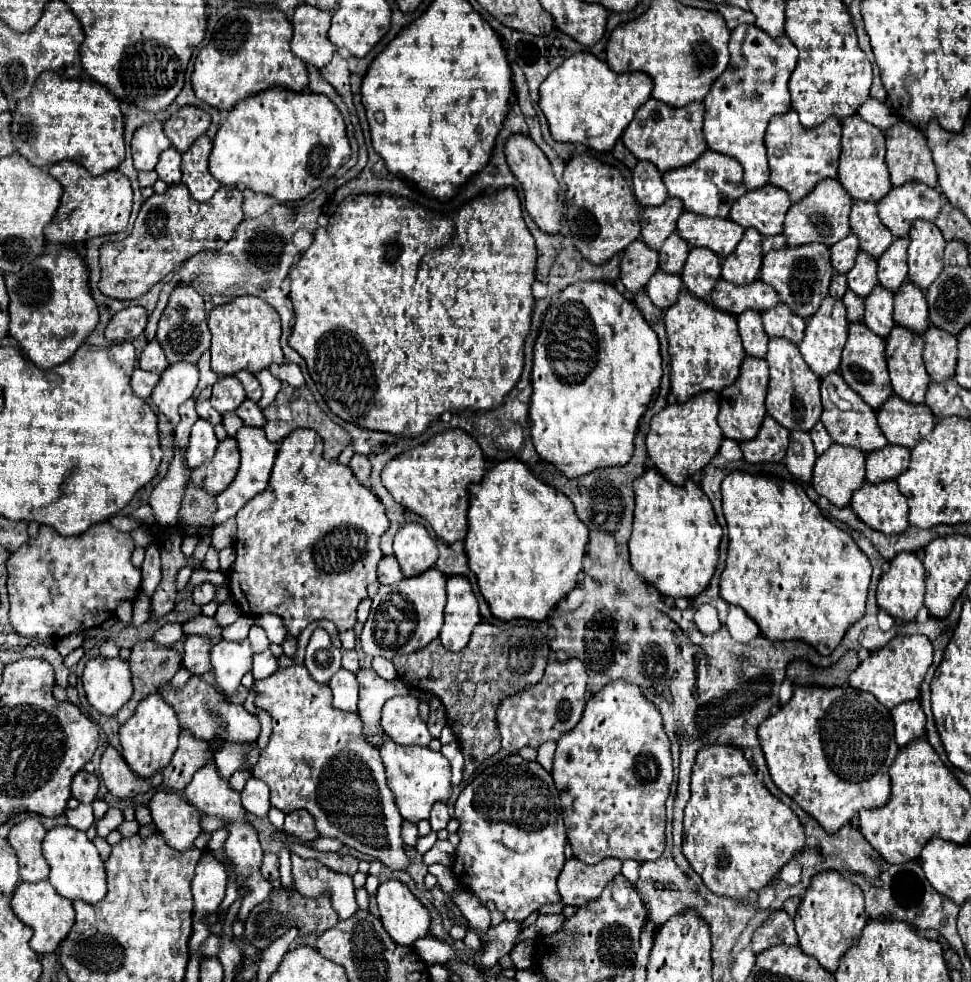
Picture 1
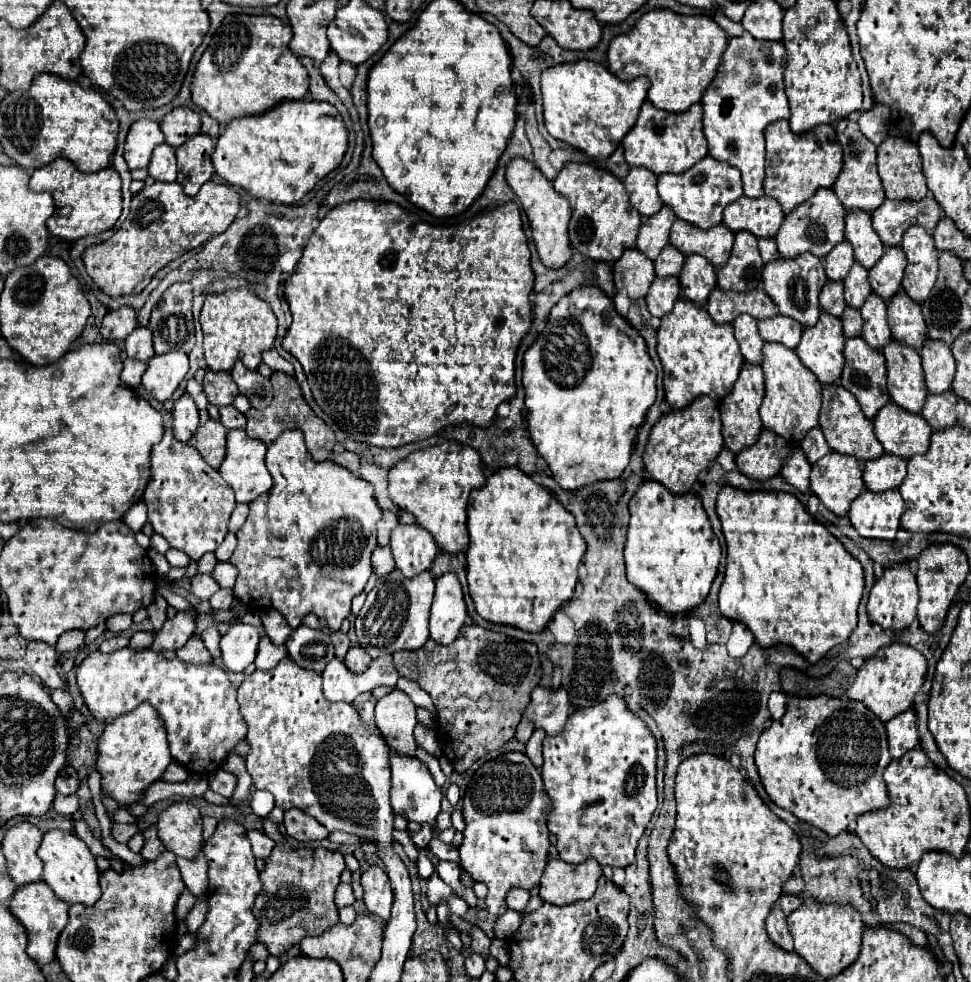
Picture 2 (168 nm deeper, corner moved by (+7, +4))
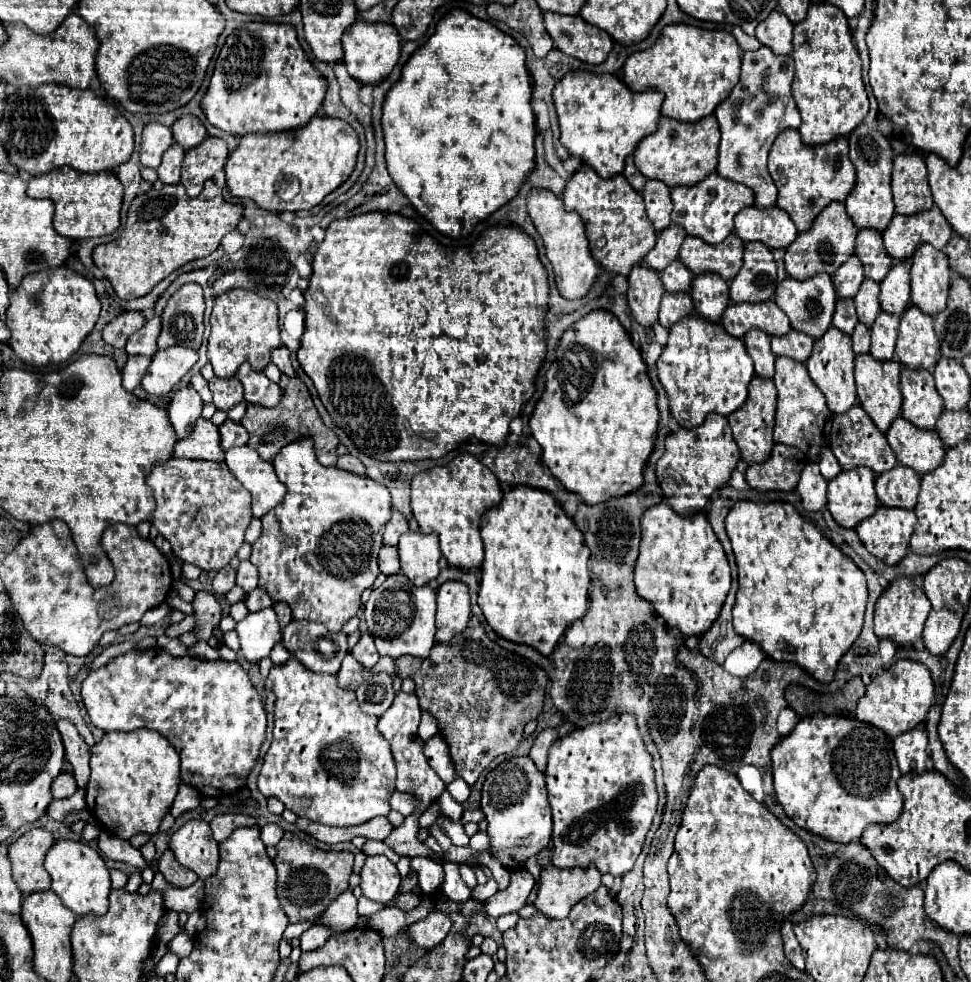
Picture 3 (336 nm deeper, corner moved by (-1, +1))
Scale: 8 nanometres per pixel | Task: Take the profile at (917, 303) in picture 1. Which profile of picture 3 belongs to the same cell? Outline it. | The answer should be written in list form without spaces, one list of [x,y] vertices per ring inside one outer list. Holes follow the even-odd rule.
[[[911,305],[901,315],[895,355],[907,369],[933,369],[941,359],[939,339],[933,331],[933,317],[927,317],[921,309]]]

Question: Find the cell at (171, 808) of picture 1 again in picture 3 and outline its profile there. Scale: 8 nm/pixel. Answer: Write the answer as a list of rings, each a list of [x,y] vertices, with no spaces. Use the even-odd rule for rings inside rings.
[[[189,821],[171,837],[175,859],[195,871],[199,879],[209,879],[219,865],[219,843],[211,835],[207,821]]]

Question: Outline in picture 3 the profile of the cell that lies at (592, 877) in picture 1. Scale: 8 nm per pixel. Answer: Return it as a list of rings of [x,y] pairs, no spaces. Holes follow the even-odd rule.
[[[543,867],[539,875],[539,889],[533,907],[551,919],[565,919],[569,909],[593,893],[601,885],[601,873],[589,869],[559,869]]]

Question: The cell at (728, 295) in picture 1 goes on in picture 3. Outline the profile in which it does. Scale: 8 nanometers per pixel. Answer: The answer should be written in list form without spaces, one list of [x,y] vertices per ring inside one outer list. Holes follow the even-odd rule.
[[[773,299],[763,303],[731,303],[721,321],[725,331],[737,339],[741,339],[749,329],[761,329],[773,337],[791,331],[789,319]]]

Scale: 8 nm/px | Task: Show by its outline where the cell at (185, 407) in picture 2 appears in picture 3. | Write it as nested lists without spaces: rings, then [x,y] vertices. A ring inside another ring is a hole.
[[[191,385],[173,391],[167,405],[167,417],[177,433],[177,439],[183,439],[191,433],[195,419],[201,415],[201,409],[203,409],[203,401]]]

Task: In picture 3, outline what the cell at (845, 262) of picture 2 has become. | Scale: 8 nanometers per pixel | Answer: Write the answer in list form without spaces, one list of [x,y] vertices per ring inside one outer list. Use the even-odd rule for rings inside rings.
[[[851,255],[839,269],[837,273],[833,275],[833,283],[835,283],[835,289],[837,289],[837,295],[839,299],[853,299],[863,283],[865,275],[863,275],[863,265],[861,261]]]

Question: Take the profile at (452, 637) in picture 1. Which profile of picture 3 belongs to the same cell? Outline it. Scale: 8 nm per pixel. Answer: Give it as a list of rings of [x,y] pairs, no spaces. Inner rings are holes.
[[[447,581],[437,589],[437,635],[439,643],[451,641],[461,633],[471,617],[467,585],[461,581]]]

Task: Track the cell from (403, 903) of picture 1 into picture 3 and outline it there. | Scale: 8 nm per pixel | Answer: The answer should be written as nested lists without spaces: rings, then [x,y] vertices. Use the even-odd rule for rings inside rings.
[[[383,855],[367,857],[361,871],[361,891],[367,899],[387,905],[395,899],[399,883],[401,877],[395,863],[391,863]]]

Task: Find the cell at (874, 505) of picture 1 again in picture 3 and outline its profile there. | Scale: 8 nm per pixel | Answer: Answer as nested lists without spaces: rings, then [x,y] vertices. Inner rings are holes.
[[[879,507],[875,515],[857,525],[857,535],[865,549],[887,565],[897,565],[909,547],[917,517],[907,509]]]

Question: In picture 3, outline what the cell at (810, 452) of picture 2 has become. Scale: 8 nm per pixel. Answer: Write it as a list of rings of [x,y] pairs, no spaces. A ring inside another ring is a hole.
[[[823,449],[823,451],[821,451],[819,467],[821,467],[821,475],[823,475],[825,479],[829,479],[829,481],[841,473],[841,467],[839,467],[839,463],[837,463],[835,455],[833,455],[829,449]]]

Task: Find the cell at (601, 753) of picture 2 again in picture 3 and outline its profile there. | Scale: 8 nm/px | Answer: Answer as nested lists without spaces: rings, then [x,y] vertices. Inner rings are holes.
[[[629,713],[613,715],[603,723],[593,723],[585,729],[575,729],[569,735],[557,739],[549,749],[547,763],[547,791],[553,811],[553,853],[551,863],[555,867],[591,867],[595,865],[601,873],[621,877],[633,869],[645,835],[657,811],[657,789],[653,779],[651,755],[639,735],[637,721]]]

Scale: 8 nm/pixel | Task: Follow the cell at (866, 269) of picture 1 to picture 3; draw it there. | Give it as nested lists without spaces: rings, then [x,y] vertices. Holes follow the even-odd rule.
[[[865,279],[859,293],[857,293],[857,297],[855,297],[855,307],[857,307],[859,321],[863,325],[871,327],[875,317],[881,311],[881,307],[879,307],[879,283]]]

